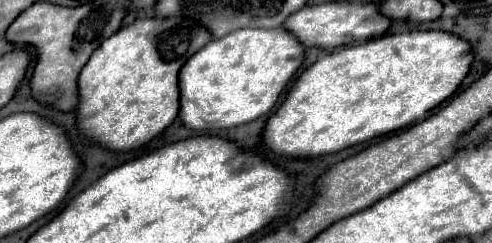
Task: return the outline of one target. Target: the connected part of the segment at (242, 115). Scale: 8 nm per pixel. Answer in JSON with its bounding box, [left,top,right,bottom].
[179,27,305,129]

